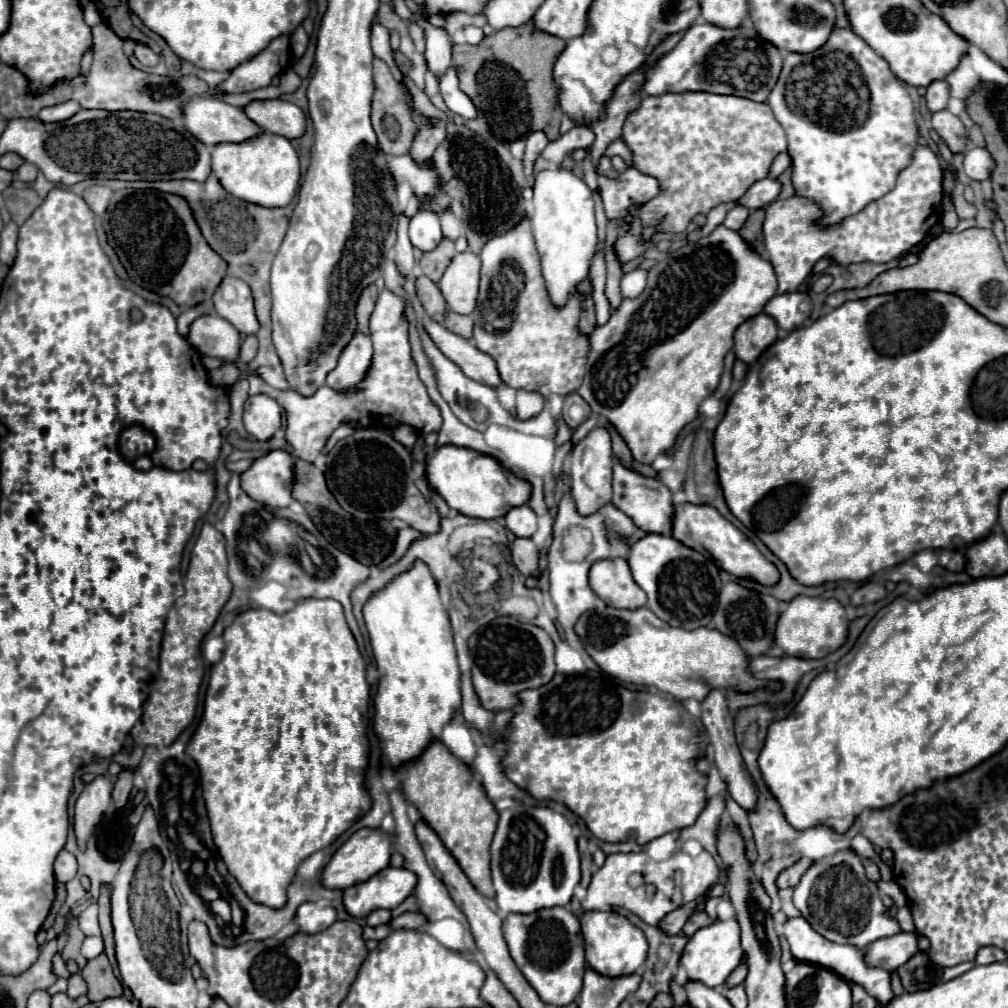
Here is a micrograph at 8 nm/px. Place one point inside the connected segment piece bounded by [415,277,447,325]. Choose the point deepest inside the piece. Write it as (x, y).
(433, 301)

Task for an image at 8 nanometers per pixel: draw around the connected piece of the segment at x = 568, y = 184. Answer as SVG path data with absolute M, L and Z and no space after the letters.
M547 169L535 175L533 185L533 215L531 227L541 259L541 273L555 307L563 307L569 297L577 295L577 285L589 279L591 259L597 247L597 223L593 211L593 195L583 179L577 179L565 169Z

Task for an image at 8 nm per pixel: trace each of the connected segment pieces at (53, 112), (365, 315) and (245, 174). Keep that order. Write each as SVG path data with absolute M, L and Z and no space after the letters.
M67 101L67 103L61 103L61 105L53 105L53 107L45 107L39 111L39 119L43 123L59 123L59 121L65 121L69 117L73 117L81 107L73 101Z
M369 285L361 297L359 297L359 303L357 303L357 329L365 335L369 335L369 319L371 319L371 313L373 313L373 307L377 303L377 287L375 285Z
M259 133L257 137L241 143L219 143L213 147L211 159L213 173L225 191L261 207L289 205L299 187L299 155L291 141L281 135Z

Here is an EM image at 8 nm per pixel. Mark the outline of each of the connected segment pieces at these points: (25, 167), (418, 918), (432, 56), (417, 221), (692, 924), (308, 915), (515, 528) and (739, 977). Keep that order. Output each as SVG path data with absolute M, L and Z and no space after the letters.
M23 163L23 165L17 169L17 177L19 177L21 181L25 181L25 183L35 181L37 173L39 173L39 169L37 169L35 165L31 165L31 163Z
M403 913L395 919L391 919L389 927L393 931L397 931L397 929L417 929L419 925L425 925L425 923L427 923L427 919L421 913Z
M421 21L421 25L427 33L427 51L425 51L425 55L427 55L429 71L439 77L441 71L445 71L451 65L455 41L443 27L435 27L427 21Z
M419 209L409 223L409 237L413 247L421 249L421 251L431 251L435 249L441 239L441 223L439 223L439 215L435 211L429 209Z
M695 913L695 915L691 915L689 917L689 921L685 923L685 927L683 927L683 933L687 935L687 937L691 937L695 931L699 931L701 927L707 927L707 925L711 925L713 921L709 919L709 915L707 913Z
M305 901L297 907L293 923L299 927L299 933L305 935L315 935L323 929L327 929L329 925L333 925L337 921L337 913L333 907L315 907L315 903Z
M523 503L507 511L505 525L513 531L515 537L531 537L537 531L537 515L527 503Z
M739 965L727 979L727 987L735 987L735 985L741 985L745 981L745 975L747 975L747 965Z

